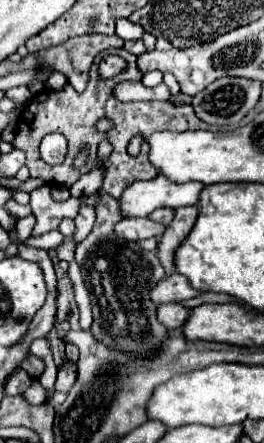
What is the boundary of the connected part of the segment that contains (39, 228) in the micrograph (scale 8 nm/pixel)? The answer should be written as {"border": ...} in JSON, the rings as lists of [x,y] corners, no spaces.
{"border":[[[48,184],[32,190],[30,192],[30,206],[32,206],[32,212],[36,216],[36,226],[34,226],[32,234],[40,236],[44,232],[56,230],[60,220],[64,218],[74,220],[83,202],[94,207],[98,203],[98,192],[95,195],[84,198],[70,197],[67,201],[59,203],[52,198]]]}

